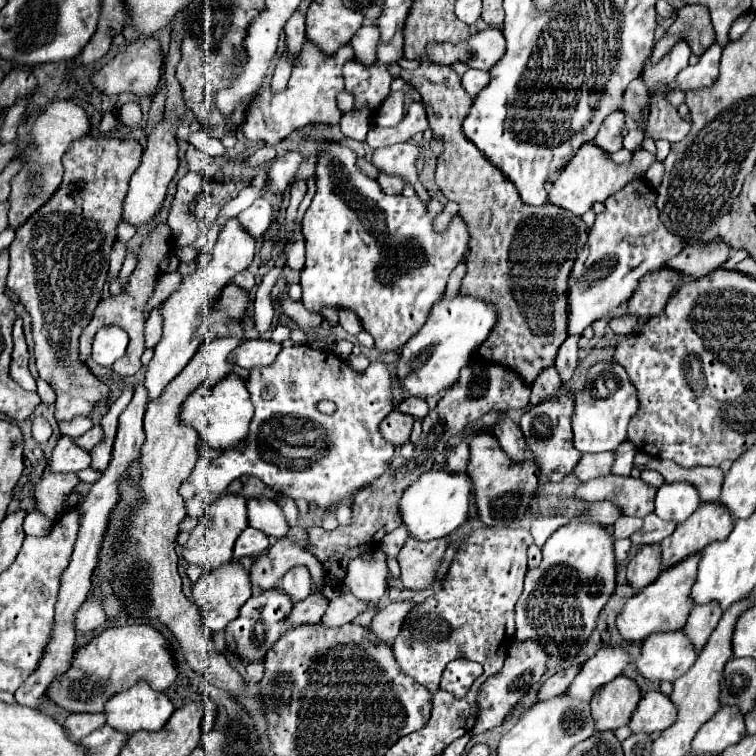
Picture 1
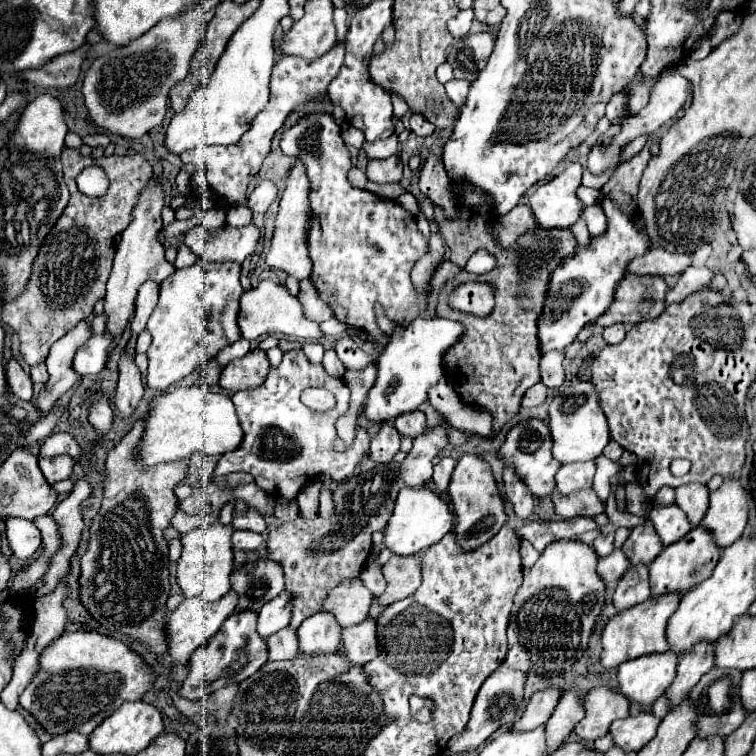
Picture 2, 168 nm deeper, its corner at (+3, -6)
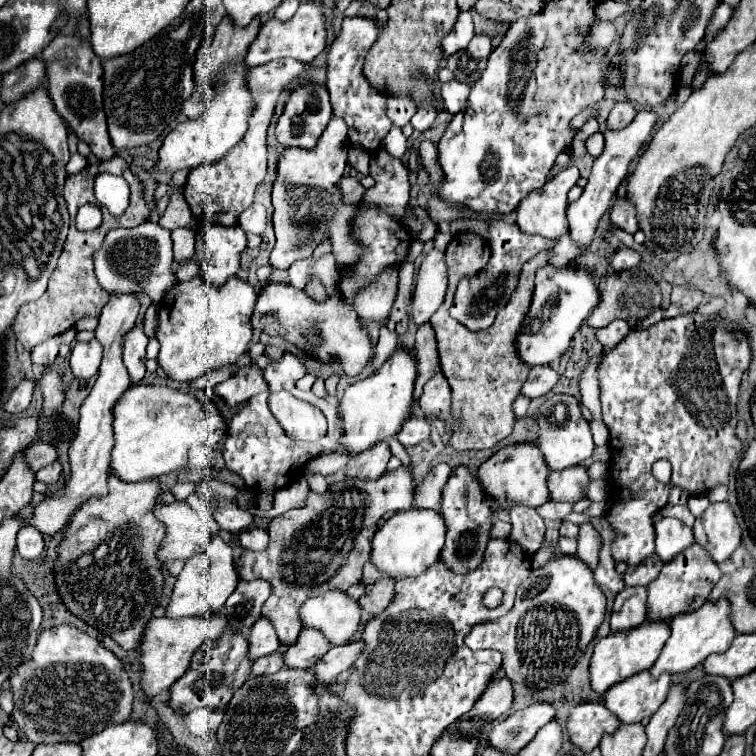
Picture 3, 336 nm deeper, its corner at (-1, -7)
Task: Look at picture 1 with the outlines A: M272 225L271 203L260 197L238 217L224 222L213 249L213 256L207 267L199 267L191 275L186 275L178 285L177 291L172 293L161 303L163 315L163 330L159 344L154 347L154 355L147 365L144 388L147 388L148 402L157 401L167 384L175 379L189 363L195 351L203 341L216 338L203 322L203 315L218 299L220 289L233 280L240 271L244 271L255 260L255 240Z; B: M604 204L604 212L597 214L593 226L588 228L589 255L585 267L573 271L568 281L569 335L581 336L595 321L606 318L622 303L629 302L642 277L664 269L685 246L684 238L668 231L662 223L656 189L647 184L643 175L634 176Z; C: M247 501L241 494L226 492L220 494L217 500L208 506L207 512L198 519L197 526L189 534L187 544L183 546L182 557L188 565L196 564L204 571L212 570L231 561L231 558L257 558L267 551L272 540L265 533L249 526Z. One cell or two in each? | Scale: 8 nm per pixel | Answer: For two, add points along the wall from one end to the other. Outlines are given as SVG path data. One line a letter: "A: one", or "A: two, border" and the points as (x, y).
A: two, border (238, 217), (237, 220), (255, 238)
B: one
C: two, border (248, 526), (234, 540), (233, 557)

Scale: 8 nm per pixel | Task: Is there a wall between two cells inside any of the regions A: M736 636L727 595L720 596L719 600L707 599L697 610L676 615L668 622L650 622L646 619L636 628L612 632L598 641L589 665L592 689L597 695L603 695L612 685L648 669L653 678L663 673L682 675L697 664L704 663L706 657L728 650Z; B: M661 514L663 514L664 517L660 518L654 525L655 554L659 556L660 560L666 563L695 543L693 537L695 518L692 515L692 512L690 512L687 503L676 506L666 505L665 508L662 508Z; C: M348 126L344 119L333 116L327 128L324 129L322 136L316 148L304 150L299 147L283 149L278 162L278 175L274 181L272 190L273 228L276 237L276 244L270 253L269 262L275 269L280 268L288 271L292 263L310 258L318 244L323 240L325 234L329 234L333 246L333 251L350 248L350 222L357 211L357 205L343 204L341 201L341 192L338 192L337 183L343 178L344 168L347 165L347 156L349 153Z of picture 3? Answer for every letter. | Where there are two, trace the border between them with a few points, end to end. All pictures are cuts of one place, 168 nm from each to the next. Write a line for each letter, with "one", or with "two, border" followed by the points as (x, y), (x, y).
A: two, border (668, 621), (669, 635), (657, 658), (649, 668)
B: two, border (664, 517), (676, 517), (692, 527)
C: one

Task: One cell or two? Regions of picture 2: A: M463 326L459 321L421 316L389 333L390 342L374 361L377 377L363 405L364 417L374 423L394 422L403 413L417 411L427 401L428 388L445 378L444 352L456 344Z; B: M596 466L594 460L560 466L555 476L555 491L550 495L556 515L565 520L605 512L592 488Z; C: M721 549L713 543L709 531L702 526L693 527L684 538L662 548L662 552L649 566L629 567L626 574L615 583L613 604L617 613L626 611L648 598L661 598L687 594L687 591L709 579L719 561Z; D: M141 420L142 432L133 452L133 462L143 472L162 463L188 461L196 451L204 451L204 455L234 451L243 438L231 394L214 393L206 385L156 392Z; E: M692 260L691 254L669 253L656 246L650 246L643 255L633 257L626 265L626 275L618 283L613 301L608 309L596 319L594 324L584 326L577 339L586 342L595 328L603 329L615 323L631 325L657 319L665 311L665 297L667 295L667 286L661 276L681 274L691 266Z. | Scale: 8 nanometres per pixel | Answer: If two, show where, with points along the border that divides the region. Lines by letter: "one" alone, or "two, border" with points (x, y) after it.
A: one
B: two, border (591, 488), (578, 489), (567, 494), (562, 494), (555, 490)
C: two, border (648, 566), (648, 582), (651, 597)
D: one
E: two, border (626, 272), (643, 275), (660, 276)

